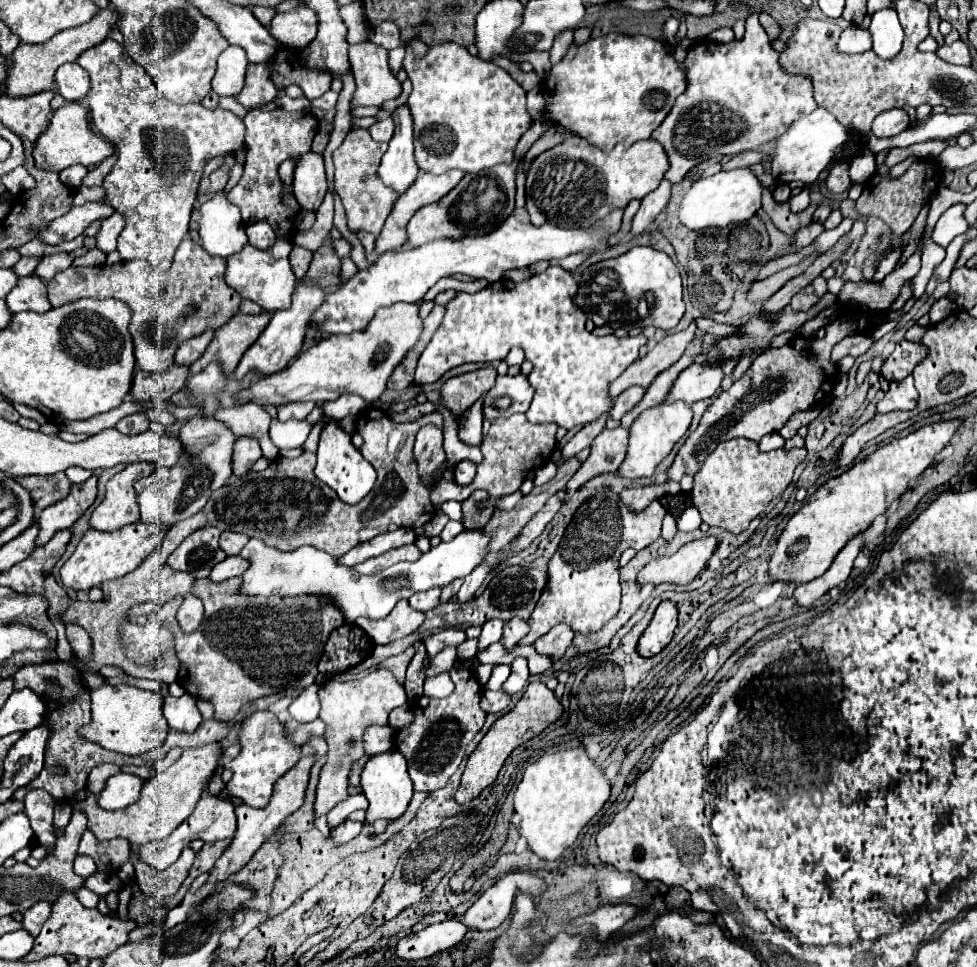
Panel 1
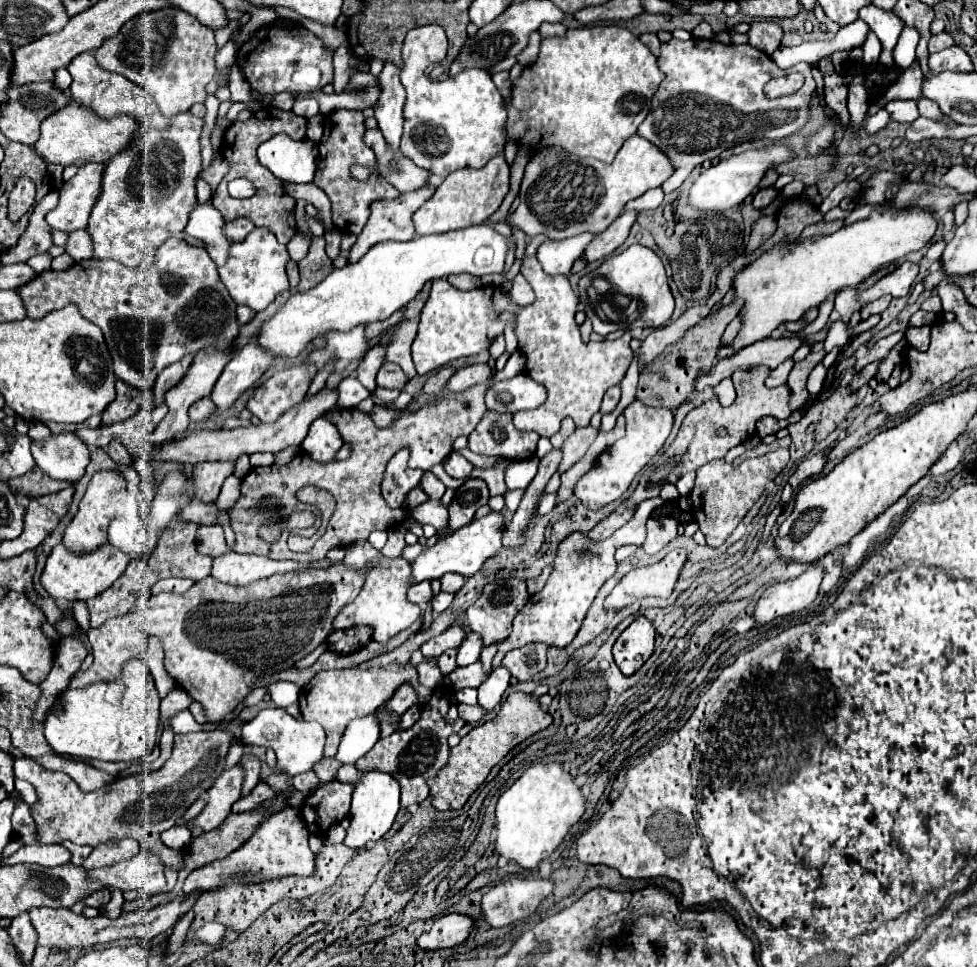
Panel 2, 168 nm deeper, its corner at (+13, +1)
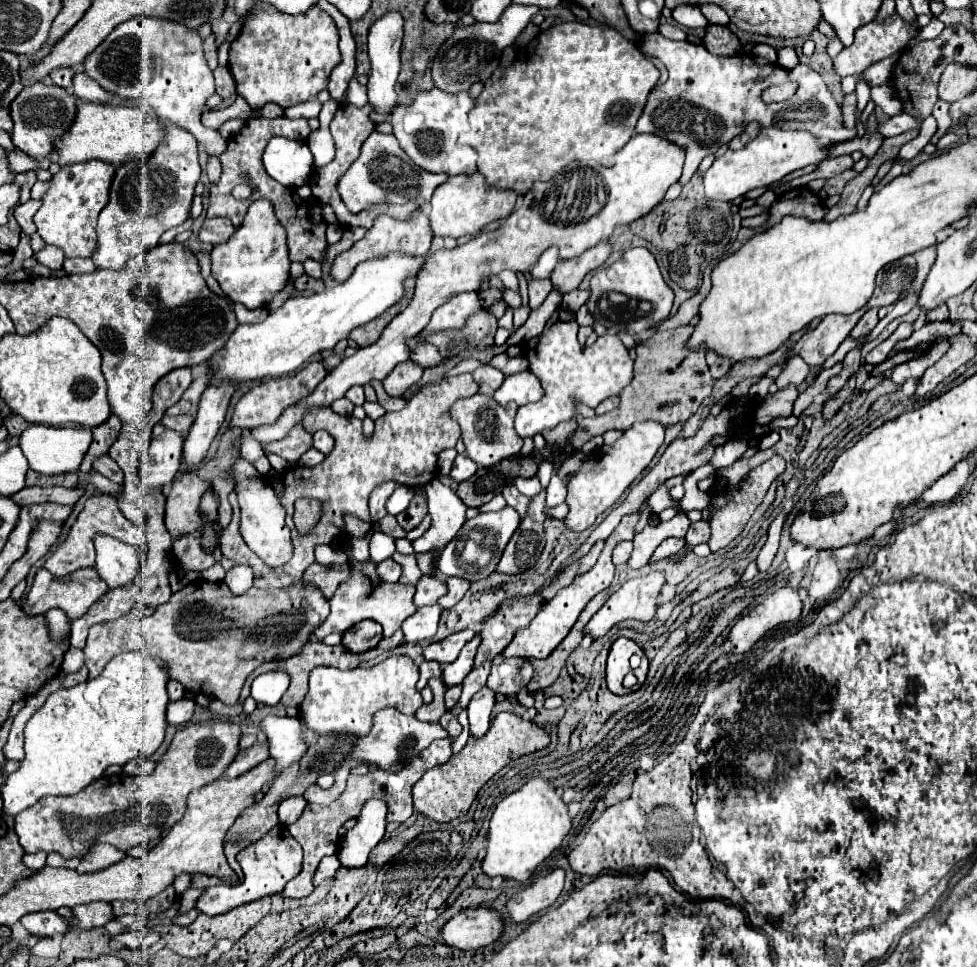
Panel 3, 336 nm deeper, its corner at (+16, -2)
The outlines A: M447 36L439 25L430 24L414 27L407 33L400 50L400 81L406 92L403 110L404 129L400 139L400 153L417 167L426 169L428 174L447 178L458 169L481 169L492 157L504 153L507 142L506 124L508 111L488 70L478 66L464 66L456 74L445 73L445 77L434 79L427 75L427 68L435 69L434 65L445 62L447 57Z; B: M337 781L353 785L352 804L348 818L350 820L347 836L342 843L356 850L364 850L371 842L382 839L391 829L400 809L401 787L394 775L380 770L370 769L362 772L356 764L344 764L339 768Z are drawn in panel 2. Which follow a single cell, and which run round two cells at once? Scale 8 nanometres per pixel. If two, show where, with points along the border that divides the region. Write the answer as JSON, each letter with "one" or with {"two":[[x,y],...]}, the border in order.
{"A":"one","B":"one"}

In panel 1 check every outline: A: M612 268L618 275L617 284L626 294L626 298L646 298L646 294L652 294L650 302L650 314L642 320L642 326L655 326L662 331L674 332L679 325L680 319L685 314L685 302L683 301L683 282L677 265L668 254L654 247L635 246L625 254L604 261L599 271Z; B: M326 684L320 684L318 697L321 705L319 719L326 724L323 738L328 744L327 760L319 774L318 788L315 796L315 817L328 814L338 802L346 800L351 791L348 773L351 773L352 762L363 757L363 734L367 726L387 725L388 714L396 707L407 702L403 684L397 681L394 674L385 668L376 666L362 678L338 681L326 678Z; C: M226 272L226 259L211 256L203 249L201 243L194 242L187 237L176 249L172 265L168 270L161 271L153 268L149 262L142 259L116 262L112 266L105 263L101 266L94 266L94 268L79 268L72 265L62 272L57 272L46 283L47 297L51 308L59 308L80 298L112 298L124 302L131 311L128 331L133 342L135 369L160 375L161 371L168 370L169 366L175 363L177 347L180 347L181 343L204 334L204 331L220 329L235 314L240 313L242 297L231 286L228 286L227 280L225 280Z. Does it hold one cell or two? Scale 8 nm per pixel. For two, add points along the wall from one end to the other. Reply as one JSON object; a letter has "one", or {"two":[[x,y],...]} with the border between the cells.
{"A":"one","B":"one","C":"one"}

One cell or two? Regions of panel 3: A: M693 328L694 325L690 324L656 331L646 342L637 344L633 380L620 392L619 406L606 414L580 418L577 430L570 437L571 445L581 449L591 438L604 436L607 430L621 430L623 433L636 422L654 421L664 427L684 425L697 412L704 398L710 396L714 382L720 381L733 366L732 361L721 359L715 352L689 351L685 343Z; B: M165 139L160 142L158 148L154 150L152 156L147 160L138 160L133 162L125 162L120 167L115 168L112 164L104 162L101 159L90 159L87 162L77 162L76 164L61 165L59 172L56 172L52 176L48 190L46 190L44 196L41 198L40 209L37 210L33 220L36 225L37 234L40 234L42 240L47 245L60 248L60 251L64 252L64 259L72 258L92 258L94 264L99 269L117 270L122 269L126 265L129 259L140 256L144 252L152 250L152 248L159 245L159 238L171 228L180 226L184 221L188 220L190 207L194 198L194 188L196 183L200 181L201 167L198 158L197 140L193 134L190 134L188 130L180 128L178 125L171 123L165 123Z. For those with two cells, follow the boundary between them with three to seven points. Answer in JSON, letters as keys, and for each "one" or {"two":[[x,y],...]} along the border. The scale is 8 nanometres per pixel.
{"A":{"two":[[706,352],[704,357],[705,363],[714,381]]},"B":{"two":[[116,168],[108,190],[108,201],[97,216],[96,247],[91,257]]}}

